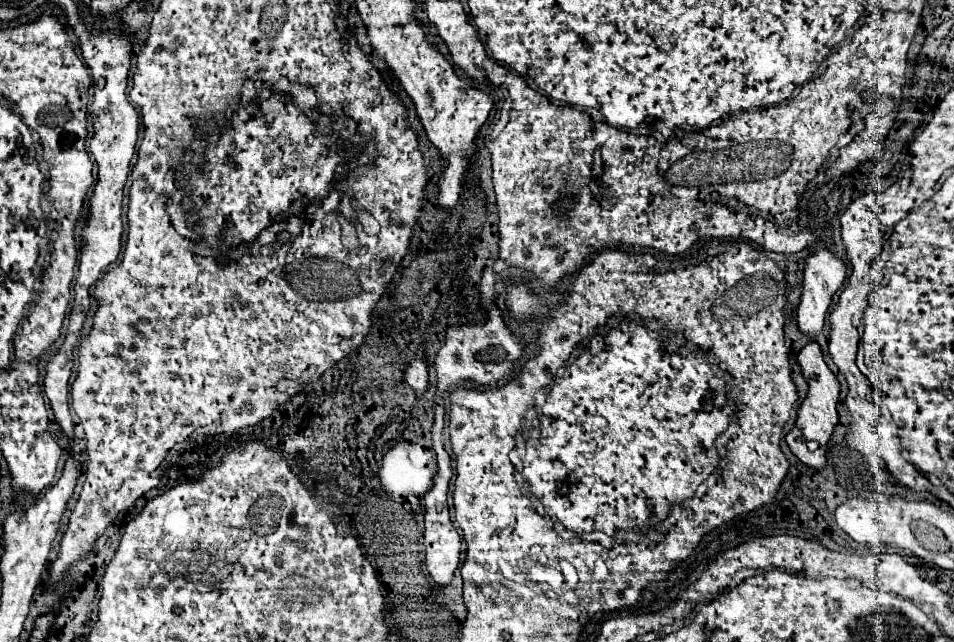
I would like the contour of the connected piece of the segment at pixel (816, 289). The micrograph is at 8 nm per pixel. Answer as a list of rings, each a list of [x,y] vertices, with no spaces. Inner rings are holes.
[[[822,249],[806,259],[806,269],[804,269],[804,289],[802,289],[802,301],[798,307],[798,329],[806,337],[816,337],[824,329],[824,319],[826,311],[832,305],[834,293],[842,287],[846,277],[846,265],[828,249]]]

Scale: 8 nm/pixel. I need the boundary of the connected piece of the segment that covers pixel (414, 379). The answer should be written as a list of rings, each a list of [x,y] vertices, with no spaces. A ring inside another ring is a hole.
[[[420,349],[416,359],[410,363],[408,371],[406,371],[406,383],[416,391],[422,393],[428,387],[428,367],[426,367],[426,359],[424,359],[424,351]]]

